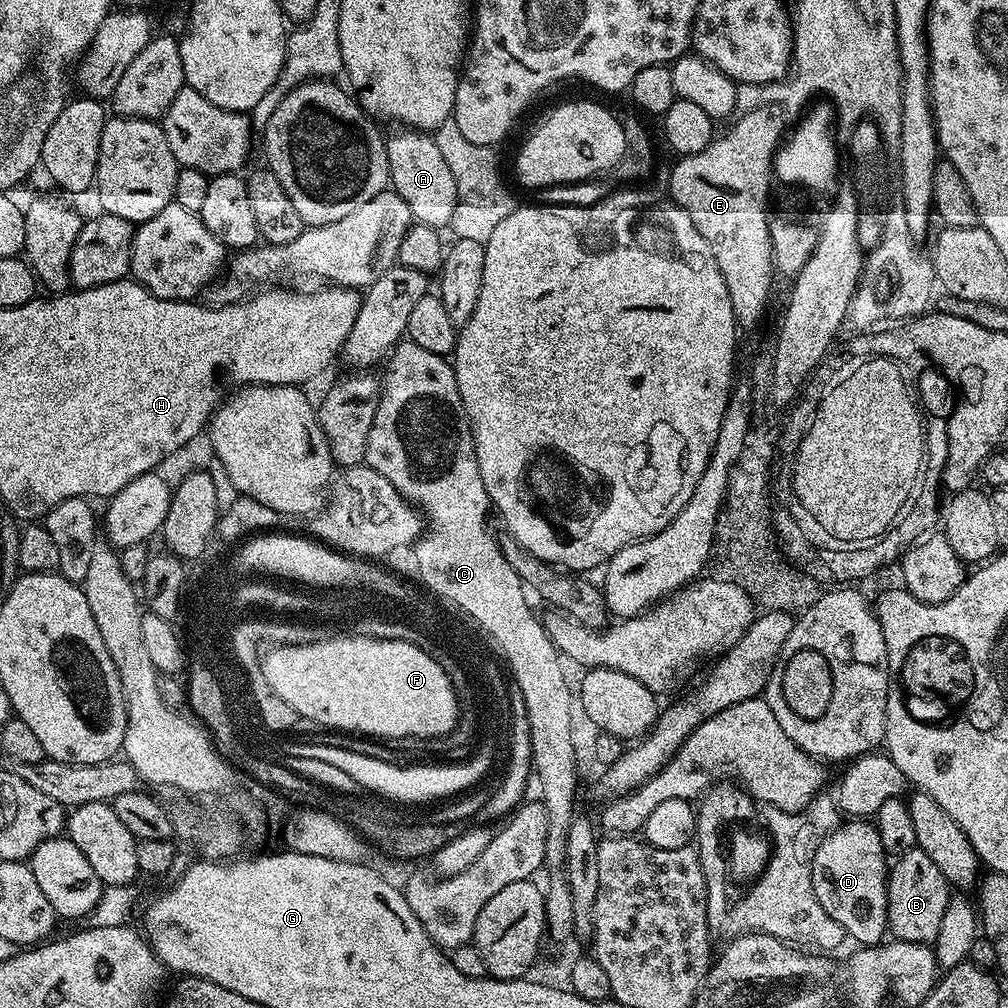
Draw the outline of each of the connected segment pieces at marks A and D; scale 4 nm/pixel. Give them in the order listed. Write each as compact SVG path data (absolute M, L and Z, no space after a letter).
M396 130L393 136L387 137L388 145L388 174L390 177L391 187L410 206L410 214L413 221L418 224L425 224L431 228L441 230L447 229L455 218L456 208L456 188L454 177L447 166L438 146L435 144L433 137L424 130Z
M852 818L841 823L835 830L824 837L824 841L818 846L812 863L812 885L814 886L814 898L842 926L845 937L849 941L857 940L860 946L875 946L885 939L888 932L888 874L890 860L882 846L882 838L878 838L878 830L875 823L864 818Z

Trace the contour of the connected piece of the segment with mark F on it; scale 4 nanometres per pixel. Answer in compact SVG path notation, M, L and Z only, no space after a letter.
M336 634L312 644L269 647L263 653L262 665L266 682L278 698L293 707L300 718L313 720L328 730L398 742L396 740L403 736L447 737L456 727L458 715L452 684L441 666L434 662L430 654L424 653L416 642Z

